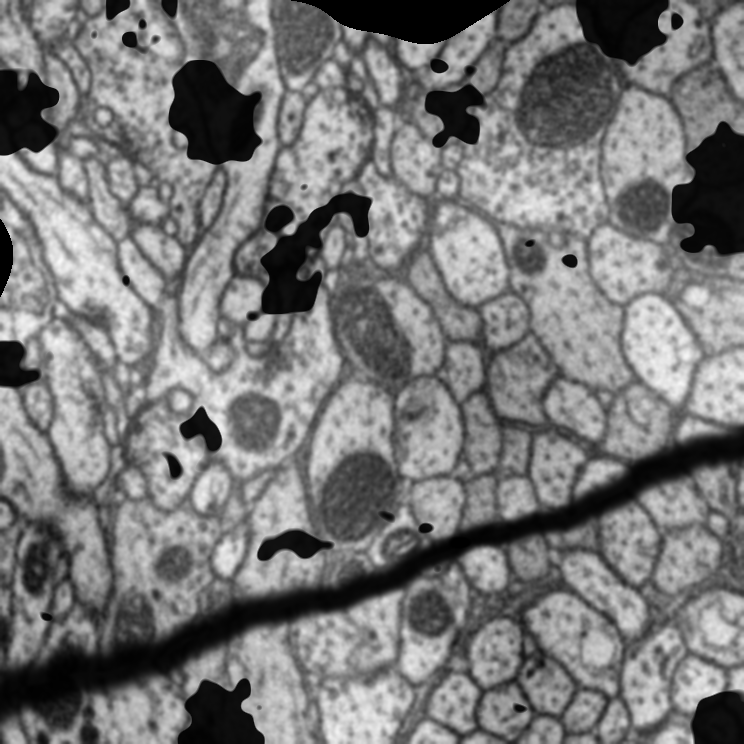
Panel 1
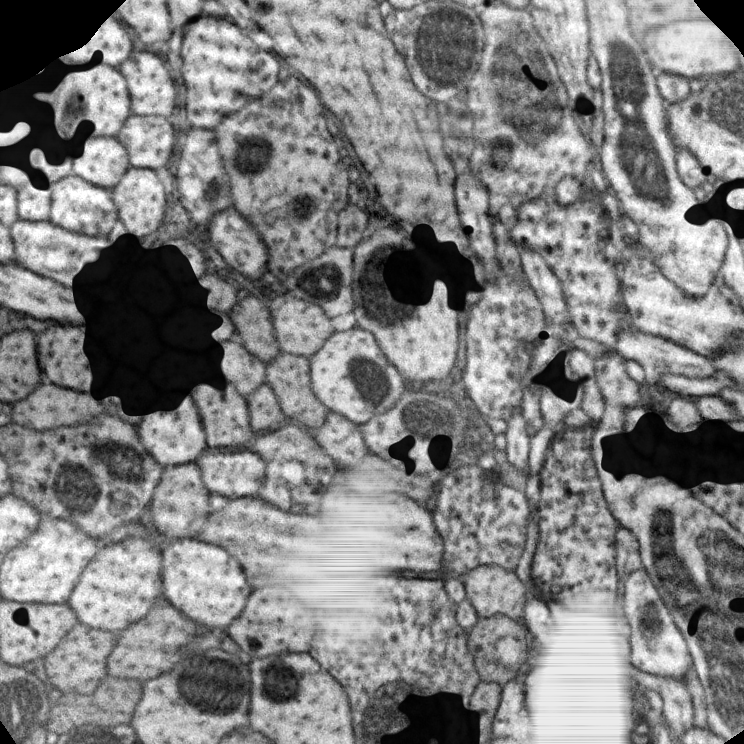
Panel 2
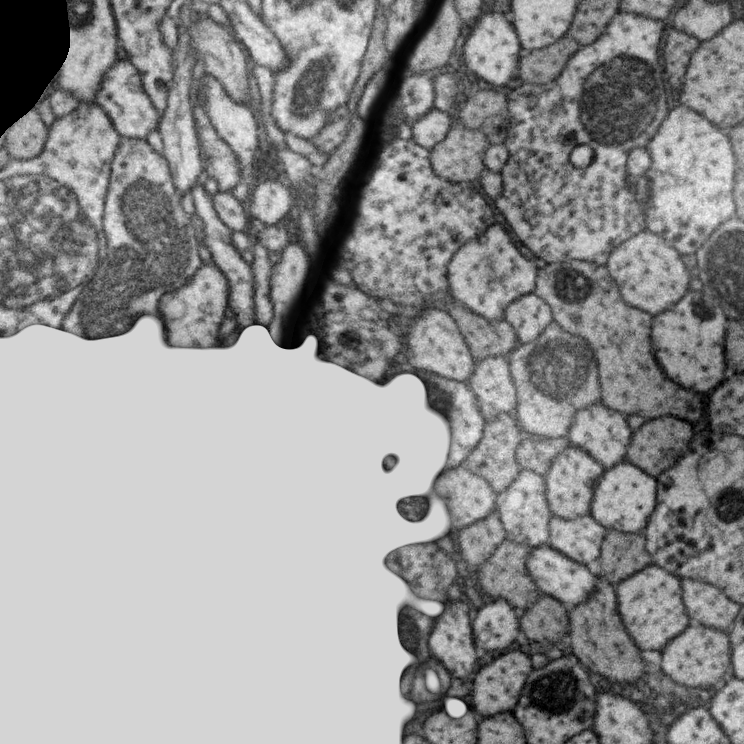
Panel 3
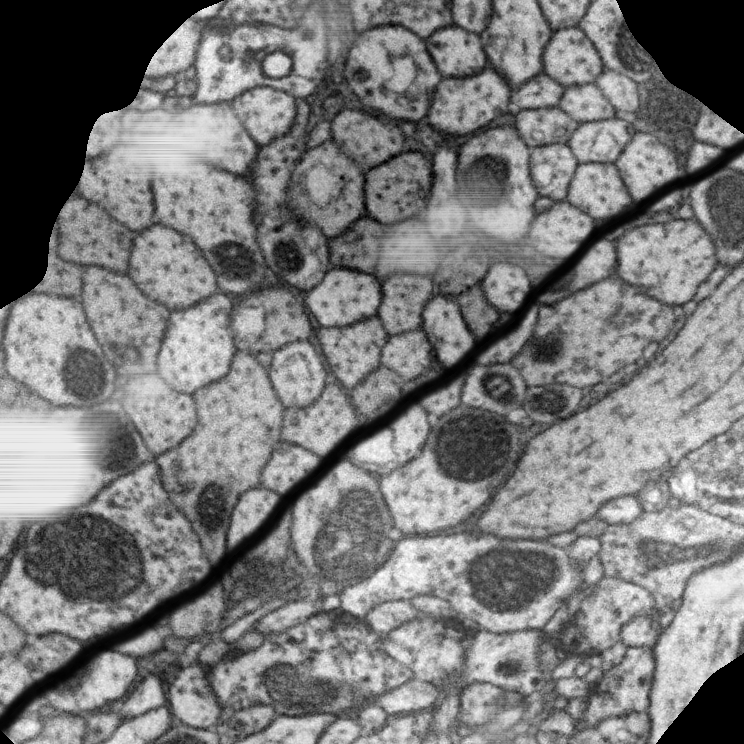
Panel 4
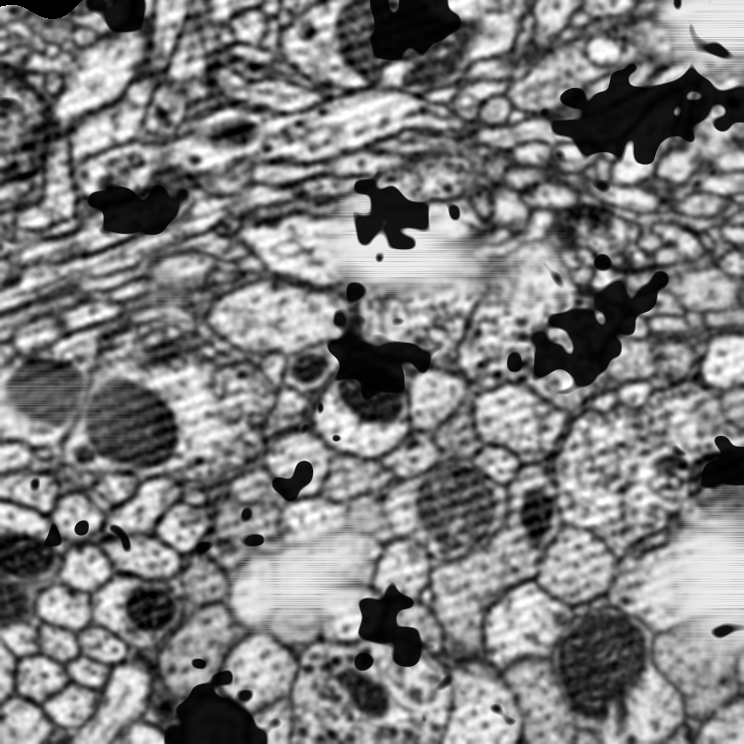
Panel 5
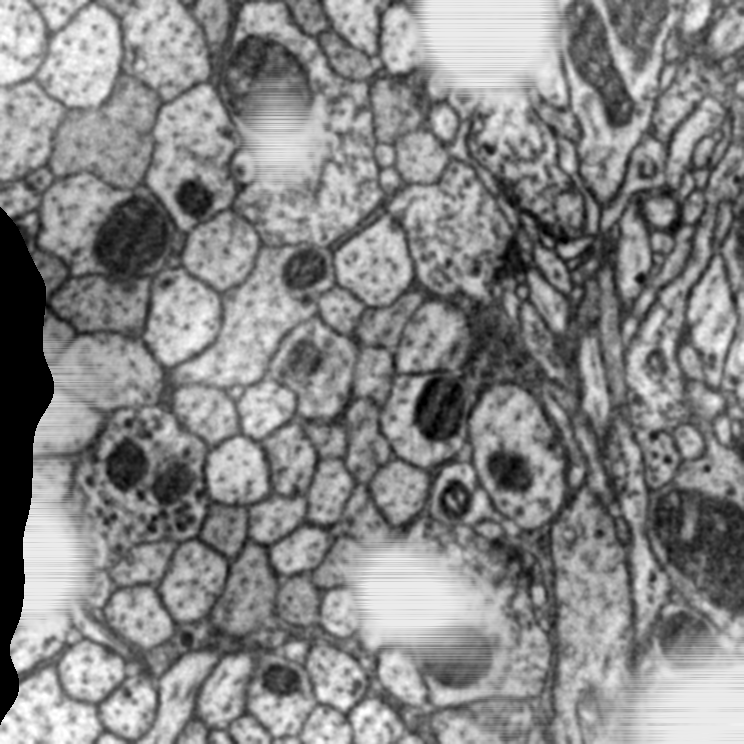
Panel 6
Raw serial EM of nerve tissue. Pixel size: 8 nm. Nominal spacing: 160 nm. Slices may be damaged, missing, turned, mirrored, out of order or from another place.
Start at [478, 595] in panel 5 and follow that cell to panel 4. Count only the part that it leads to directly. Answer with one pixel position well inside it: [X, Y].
[240, 417]

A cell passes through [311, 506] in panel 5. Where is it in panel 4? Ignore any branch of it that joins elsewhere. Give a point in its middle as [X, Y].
[409, 355]

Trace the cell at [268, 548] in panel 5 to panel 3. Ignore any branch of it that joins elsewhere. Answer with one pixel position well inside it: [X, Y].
[503, 575]

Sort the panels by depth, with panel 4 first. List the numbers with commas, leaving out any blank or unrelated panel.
4, 1, 2, 6, 3, 5

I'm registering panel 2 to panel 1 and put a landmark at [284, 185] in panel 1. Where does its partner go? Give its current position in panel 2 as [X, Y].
[595, 497]

